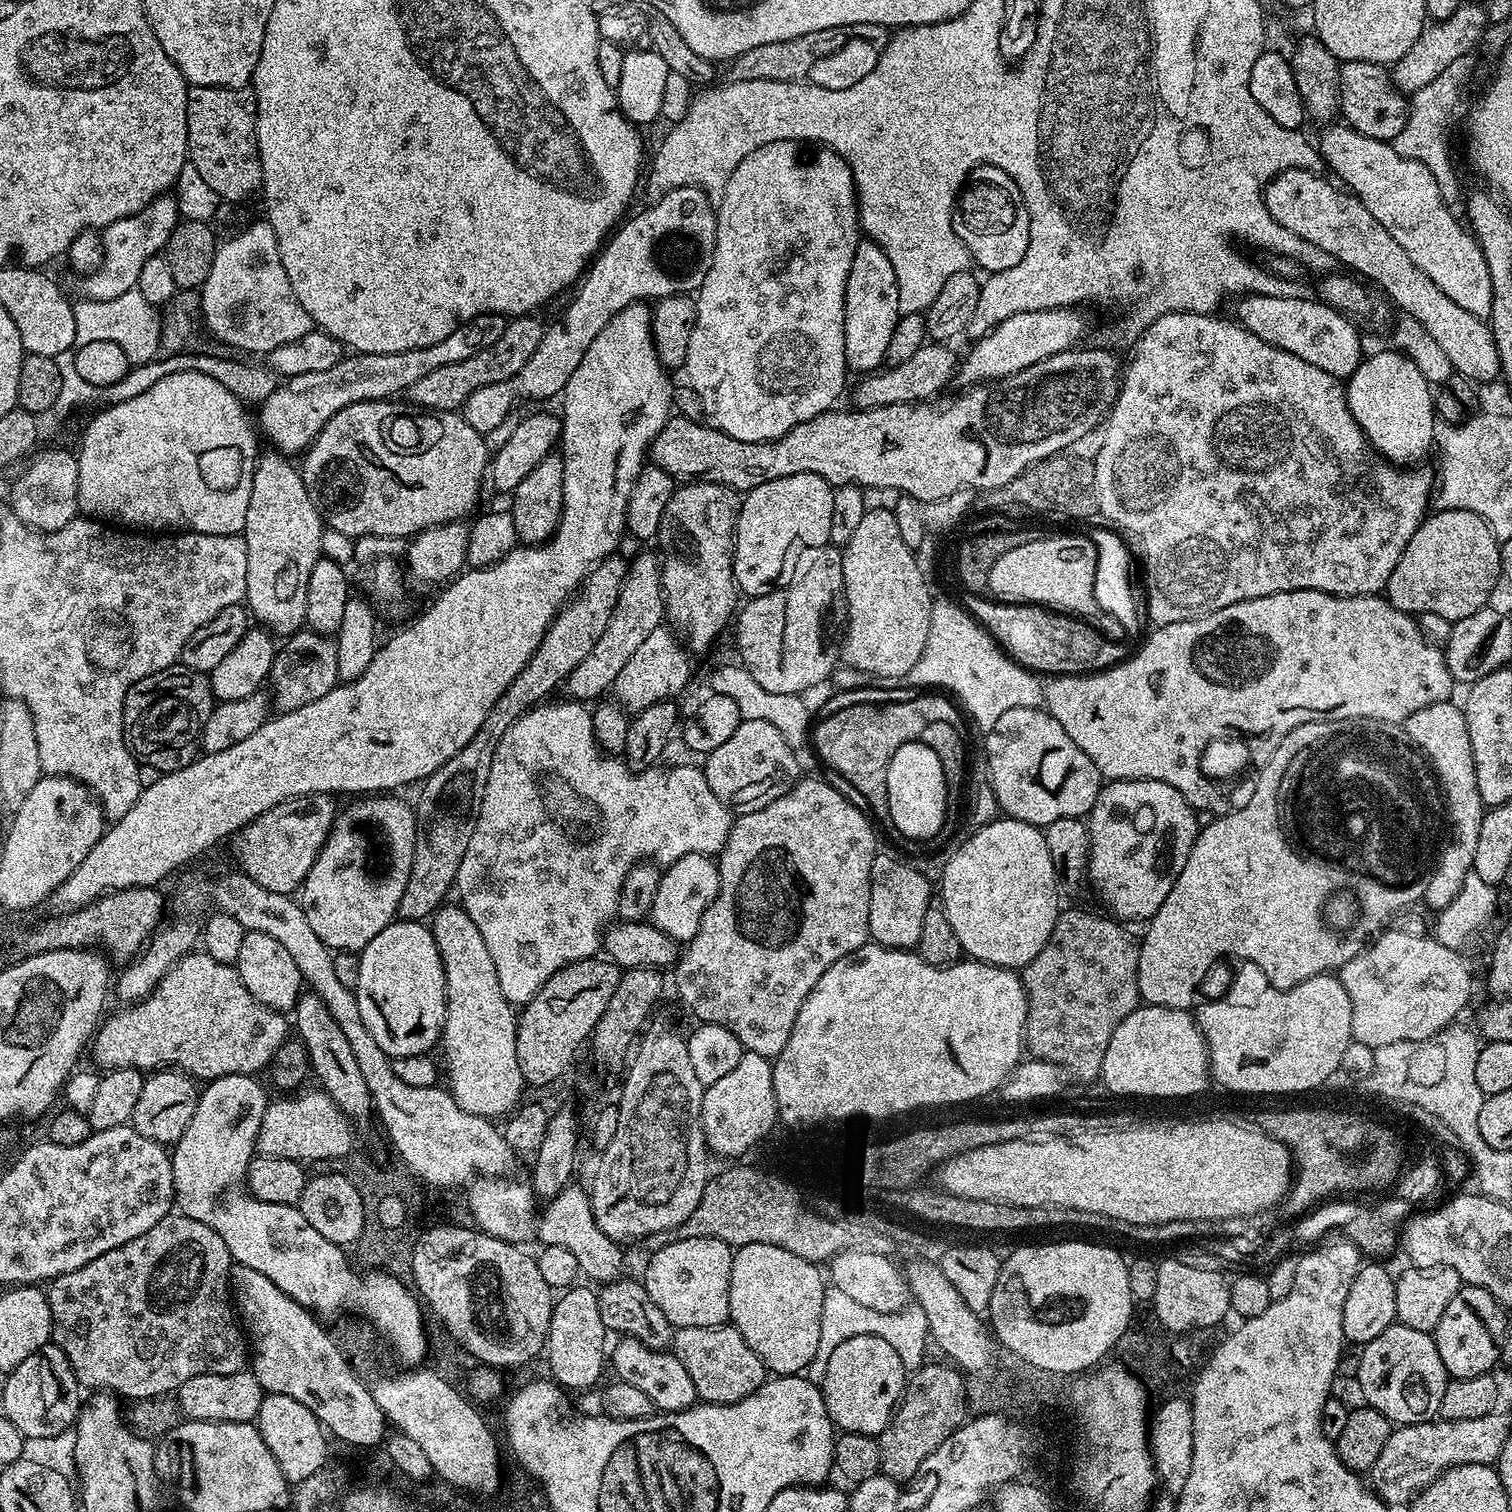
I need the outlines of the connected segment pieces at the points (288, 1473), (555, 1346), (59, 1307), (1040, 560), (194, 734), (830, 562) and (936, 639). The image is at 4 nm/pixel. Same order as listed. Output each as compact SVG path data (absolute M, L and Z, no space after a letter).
M280 1393L265 1395L254 1423L260 1429L270 1454L274 1454L274 1458L289 1485L301 1484L306 1478L310 1478L310 1474L325 1467L326 1461L329 1459L329 1457L327 1458L328 1444L324 1441L326 1429L320 1423L319 1418L302 1402Z
M573 1286L559 1293L552 1306L552 1317L548 1327L546 1357L551 1379L561 1388L592 1388L601 1383L600 1375L606 1368L606 1329L602 1322L602 1310L598 1310L598 1295L588 1288Z
M166 1215L162 1218L162 1222L150 1226L146 1234L138 1234L138 1238L130 1238L130 1242L86 1262L86 1266L78 1270L57 1276L47 1285L46 1291L52 1315L51 1343L57 1344L66 1354L81 1389L111 1392L125 1401L128 1399L128 1402L149 1400L155 1396L175 1393L176 1389L182 1386L182 1382L190 1382L190 1378L225 1376L243 1372L250 1360L250 1348L246 1343L245 1333L238 1323L238 1316L234 1311L233 1294L229 1289L229 1276L233 1265L230 1250L226 1250L226 1242L222 1242L222 1238L213 1228L189 1216Z
M1048 534L1040 541L1015 547L1003 554L990 570L987 591L999 603L1038 604L1041 608L1051 608L1054 612L1084 620L1106 638L1123 641L1126 635L1121 623L1102 610L1094 596L1095 566L1095 544L1087 535Z
M183 666L167 668L165 672L142 678L124 699L124 740L140 764L149 764L160 771L173 772L196 759L202 748L204 727L214 707L212 681L203 671Z
M839 551L830 553L805 576L804 573L797 575L787 588L779 588L765 596L751 597L748 605L739 609L734 620L739 663L747 668L755 682L771 694L804 694L807 688L823 680L825 683L831 677L834 661L824 649L820 615L827 610L836 592L838 596L841 591L840 558Z
M937 595L932 601L932 613L930 614L930 634L926 638L924 653L918 662L908 671L907 683L910 682L920 690L923 684L933 684L933 689L943 690L951 694L958 701L959 707L965 713L972 715L972 720L981 730L987 730L1006 714L1006 710L1015 708L1039 708L1044 704L1044 689L1041 677L1037 673L1017 664L1003 648L997 644L984 625L968 611L963 603L955 604L944 596Z

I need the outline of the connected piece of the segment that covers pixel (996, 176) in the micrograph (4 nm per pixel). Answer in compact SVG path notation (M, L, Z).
M988 166L983 172L984 180L978 181L973 188L965 187L960 193L953 210L953 230L965 243L975 267L985 268L985 273L995 274L1010 270L1010 266L1018 266L1018 262L1022 262L1022 254L1026 254L1026 246L1030 242L1030 218L1018 186L1002 169Z

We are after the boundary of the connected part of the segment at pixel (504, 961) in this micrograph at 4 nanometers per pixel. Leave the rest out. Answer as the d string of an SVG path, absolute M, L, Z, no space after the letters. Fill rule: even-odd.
M563 699L557 704L537 704L535 708L518 717L510 726L510 730L506 730L506 734L502 734L494 750L494 762L490 762L490 778L486 778L486 794L482 794L478 822L474 826L474 834L470 834L470 846L466 846L466 854L462 854L462 866L458 866L454 885L455 891L460 891L459 907L463 908L466 914L470 914L470 918L474 918L474 926L478 926L483 940L486 941L486 950L490 950L490 958L494 958L498 986L508 1003L513 1006L529 1004L538 994L540 987L567 964L593 959L601 951L602 937L609 925L617 919L620 891L630 869L647 860L667 866L678 858L695 852L715 857L724 849L734 819L730 809L716 797L714 790L710 790L710 782L706 782L703 767L680 764L677 768L657 766L633 770L623 759L605 754L596 743L591 711L581 701Z

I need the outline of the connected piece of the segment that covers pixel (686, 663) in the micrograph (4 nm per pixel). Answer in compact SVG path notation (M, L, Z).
M671 627L656 628L646 638L646 642L642 642L642 646L634 650L630 662L622 666L622 674L618 674L614 685L615 699L629 713L635 714L646 710L646 706L654 706L654 702L679 697L679 692L688 684L688 671L692 668L691 658L693 659L689 649Z

